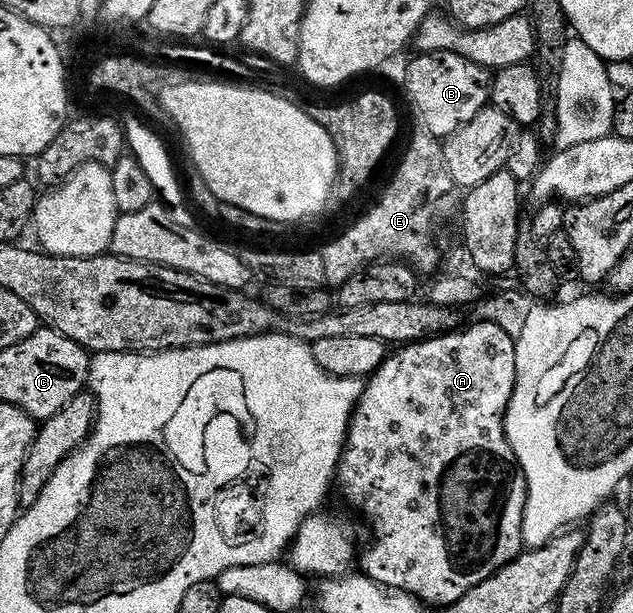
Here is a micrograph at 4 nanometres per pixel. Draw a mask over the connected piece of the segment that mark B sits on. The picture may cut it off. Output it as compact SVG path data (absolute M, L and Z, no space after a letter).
M421 51L413 56L404 67L404 95L423 130L437 137L447 137L454 129L466 125L478 109L489 106L489 68L466 61L466 57L453 51Z

